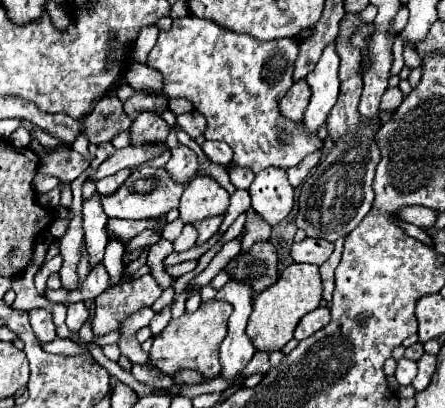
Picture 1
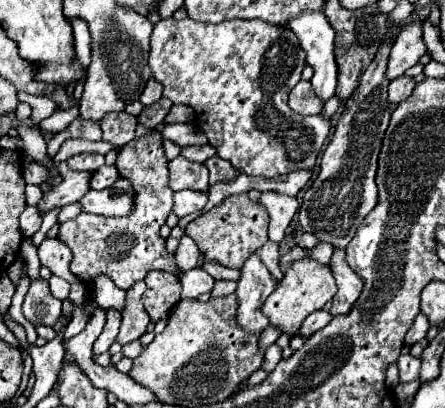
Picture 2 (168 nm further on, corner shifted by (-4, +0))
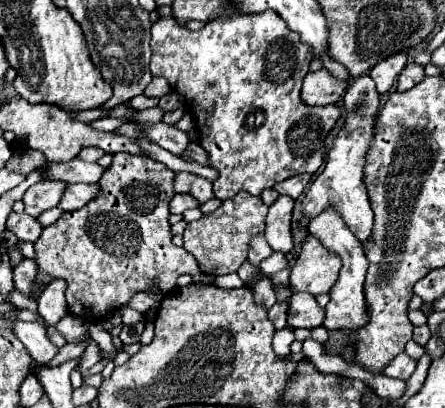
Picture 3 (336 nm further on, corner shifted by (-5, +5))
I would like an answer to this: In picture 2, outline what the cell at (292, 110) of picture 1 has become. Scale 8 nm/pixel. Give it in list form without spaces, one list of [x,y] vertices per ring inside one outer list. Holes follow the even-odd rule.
[[[299,80],[299,84],[289,94],[289,106],[297,114],[321,114],[323,102],[313,94],[311,84],[305,80]]]

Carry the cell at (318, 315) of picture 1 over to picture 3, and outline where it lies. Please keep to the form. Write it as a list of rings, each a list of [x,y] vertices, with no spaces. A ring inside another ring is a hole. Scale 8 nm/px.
[[[292,293],[290,307],[288,307],[288,325],[292,327],[320,327],[312,323],[324,321],[324,309],[316,303],[316,299],[308,293]]]

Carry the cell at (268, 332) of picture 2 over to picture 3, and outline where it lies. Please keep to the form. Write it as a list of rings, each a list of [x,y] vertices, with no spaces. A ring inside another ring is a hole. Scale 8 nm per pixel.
[[[276,301],[268,309],[268,317],[270,317],[270,321],[274,323],[276,329],[282,329],[286,325],[286,309],[288,309],[288,305],[286,303],[280,303],[280,301]]]

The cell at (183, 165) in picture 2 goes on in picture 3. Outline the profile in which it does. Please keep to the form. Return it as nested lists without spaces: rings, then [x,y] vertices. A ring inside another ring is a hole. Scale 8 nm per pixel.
[[[178,173],[174,179],[174,191],[176,193],[188,193],[188,195],[196,197],[200,201],[200,205],[214,197],[212,183],[204,177],[192,175],[192,173]]]

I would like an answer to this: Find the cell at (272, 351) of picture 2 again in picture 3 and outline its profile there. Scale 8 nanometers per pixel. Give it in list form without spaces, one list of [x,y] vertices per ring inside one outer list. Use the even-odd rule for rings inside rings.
[[[286,325],[284,329],[278,329],[278,331],[274,333],[274,341],[272,341],[276,355],[280,355],[280,357],[290,355],[290,343],[292,343],[292,341],[294,341],[294,327]]]

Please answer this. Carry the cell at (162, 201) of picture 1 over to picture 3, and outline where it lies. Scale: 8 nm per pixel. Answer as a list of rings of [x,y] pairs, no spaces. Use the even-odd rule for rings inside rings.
[[[68,185],[64,189],[64,195],[58,203],[58,207],[62,211],[74,211],[74,209],[80,209],[84,207],[90,199],[94,199],[98,193],[98,187],[96,185]]]

